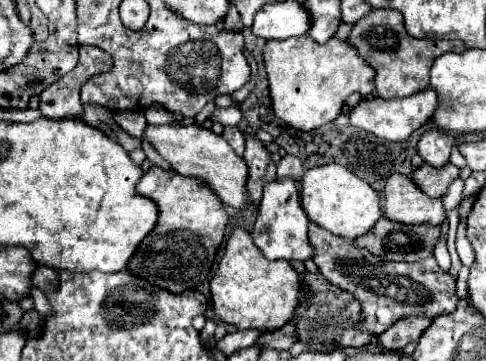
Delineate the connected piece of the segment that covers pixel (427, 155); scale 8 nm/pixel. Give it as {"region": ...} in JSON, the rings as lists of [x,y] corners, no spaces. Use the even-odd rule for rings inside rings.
{"region":[[[430,130],[430,132],[422,134],[422,138],[418,142],[418,154],[422,156],[422,160],[426,164],[440,168],[440,166],[448,164],[452,146],[454,146],[452,134],[440,132],[440,130]]]}

